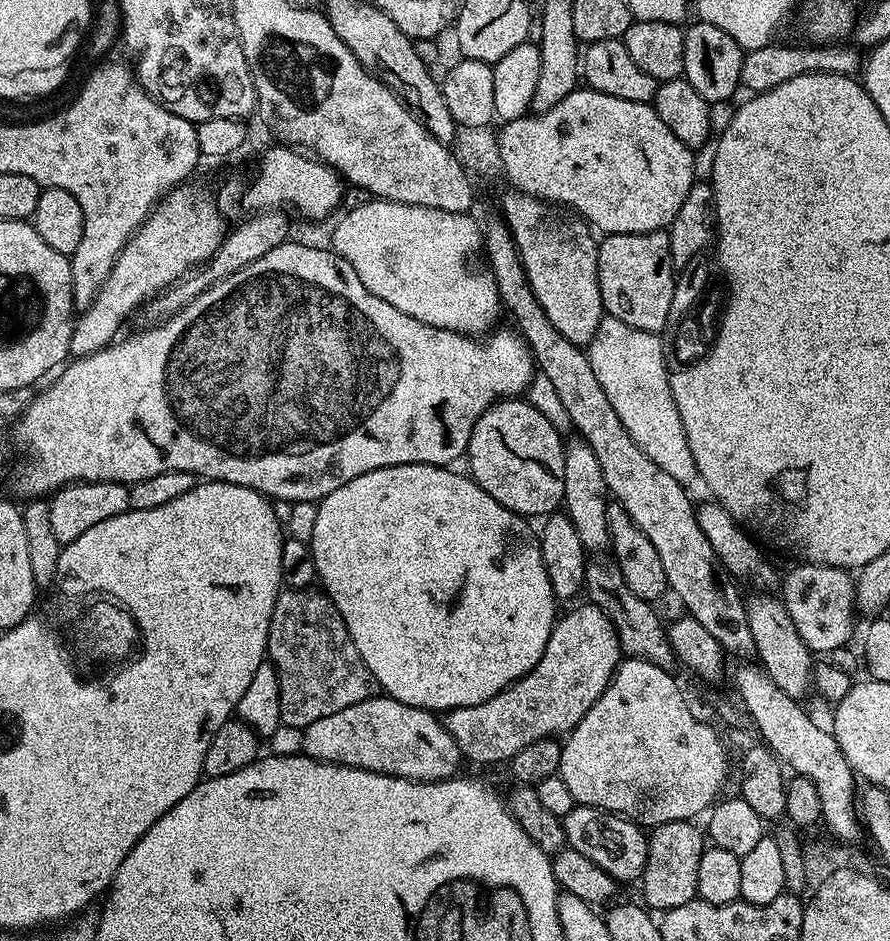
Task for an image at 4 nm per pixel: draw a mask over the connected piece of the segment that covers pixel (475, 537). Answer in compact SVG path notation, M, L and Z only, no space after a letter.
M399 464L370 470L346 482L346 486L338 486L334 494L326 494L326 498L319 501L318 518L314 521L314 534L310 541L319 583L324 583L323 591L342 614L350 630L350 638L354 646L358 646L362 662L370 666L377 685L406 706L427 708L437 714L458 706L478 706L478 702L494 698L503 688L509 688L515 680L520 680L534 667L538 658L542 658L558 619L558 601L542 562L540 541L528 529L529 521L490 498L490 494L486 494L486 490L482 490L471 475L452 470L451 467L435 464Z

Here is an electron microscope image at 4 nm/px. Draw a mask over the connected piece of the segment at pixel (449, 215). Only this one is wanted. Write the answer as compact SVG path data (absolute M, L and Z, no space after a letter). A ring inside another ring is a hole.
M372 198L367 202L369 204L360 204L357 208L350 209L337 222L330 241L331 247L342 258L346 258L350 266L354 266L354 274L362 278L362 286L366 286L370 294L378 294L382 302L390 302L390 306L402 310L402 314L418 318L420 324L465 334L487 333L497 323L495 320L502 316L498 286L491 271L472 273L468 269L468 260L464 257L471 250L472 244L481 243L481 225L476 225L468 212L447 212L409 204L395 204L392 200L379 198Z

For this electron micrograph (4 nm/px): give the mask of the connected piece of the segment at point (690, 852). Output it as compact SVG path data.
M675 820L657 824L648 837L648 857L644 867L642 885L644 884L643 903L649 909L667 910L677 908L686 902L697 899L698 862L706 847L706 836L695 828L692 820Z

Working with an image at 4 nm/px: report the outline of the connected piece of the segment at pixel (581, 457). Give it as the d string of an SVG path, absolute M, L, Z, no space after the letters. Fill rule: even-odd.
M574 438L565 445L563 464L563 509L574 524L585 551L604 551L609 547L609 491L598 458L584 440Z

